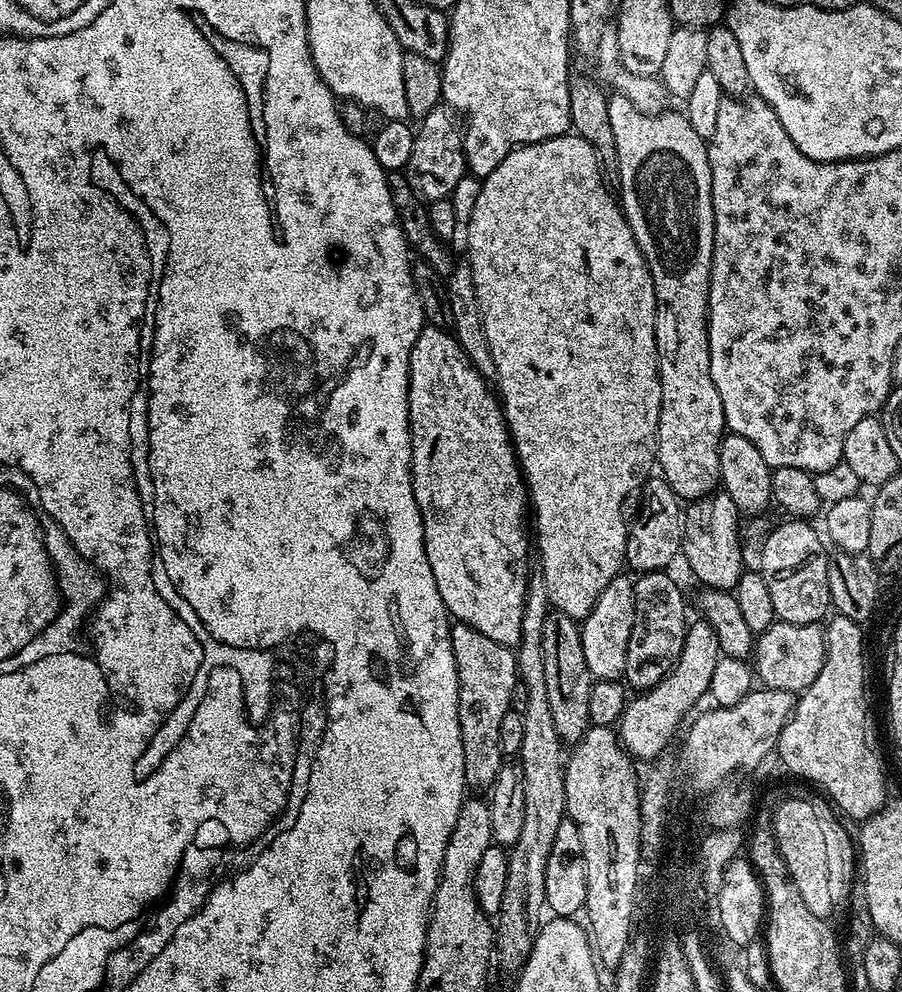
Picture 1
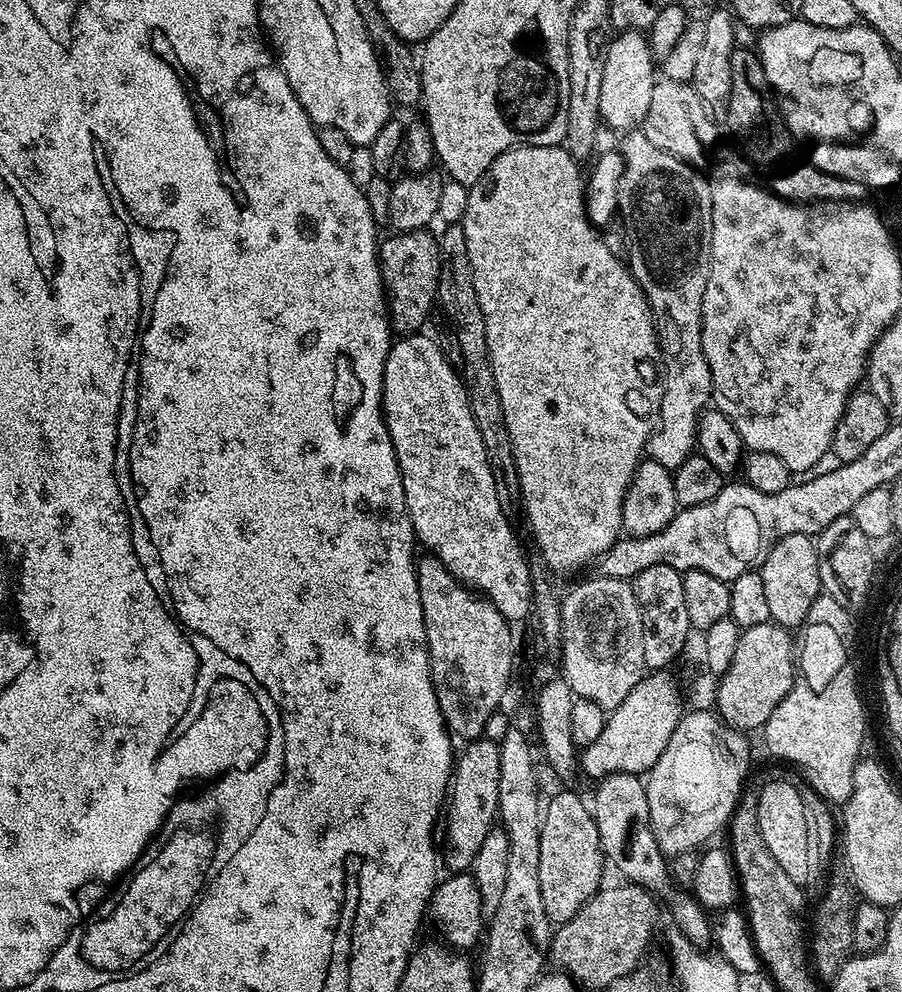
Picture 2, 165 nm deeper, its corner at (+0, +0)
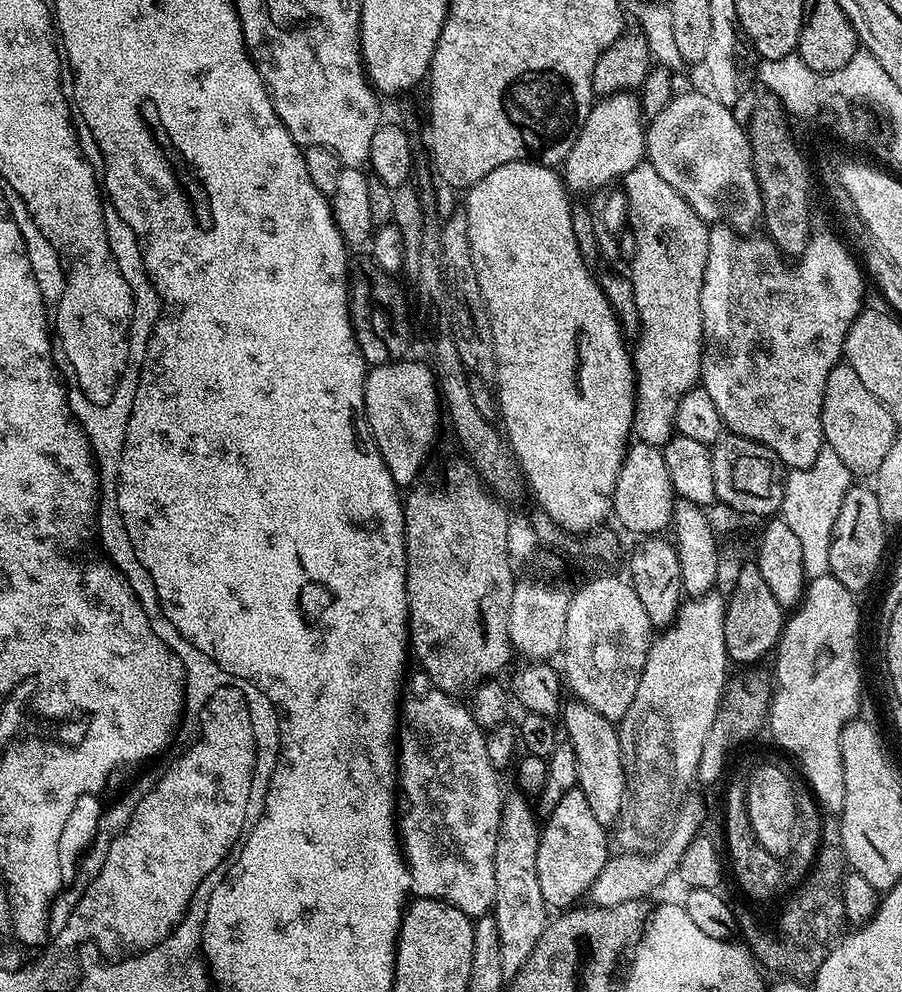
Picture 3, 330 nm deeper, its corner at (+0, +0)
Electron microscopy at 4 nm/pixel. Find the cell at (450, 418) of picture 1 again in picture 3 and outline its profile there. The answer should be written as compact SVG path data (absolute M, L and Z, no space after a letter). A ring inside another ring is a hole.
M411 358L369 367L364 377L364 416L386 462L386 470L390 470L396 485L415 485L420 467L432 452L432 443L440 428L440 416L442 420L438 381L431 367Z

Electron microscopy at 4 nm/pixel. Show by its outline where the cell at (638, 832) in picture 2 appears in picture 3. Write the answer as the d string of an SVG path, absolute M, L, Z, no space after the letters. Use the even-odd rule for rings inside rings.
M577 698L570 699L562 708L562 732L574 746L574 754L578 758L578 778L576 783L586 794L586 802L590 802L590 810L598 822L605 826L617 819L619 810L626 799L626 777L624 775L624 759L620 757L620 734L617 725L607 720L598 711L592 709Z

